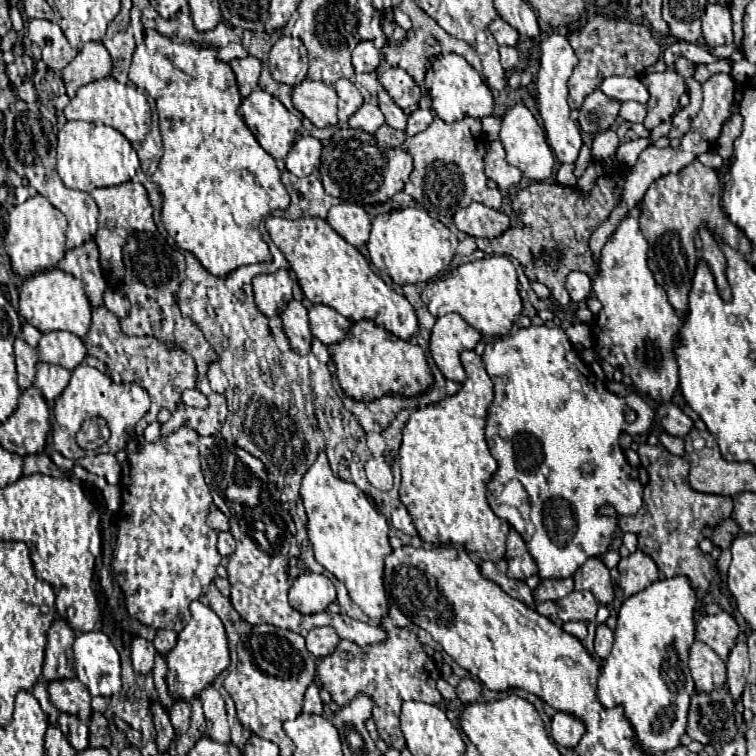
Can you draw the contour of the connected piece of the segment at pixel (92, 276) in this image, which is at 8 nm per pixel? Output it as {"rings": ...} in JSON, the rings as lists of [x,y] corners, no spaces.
{"rings":[[[95,241],[85,243],[85,247],[67,251],[63,261],[57,267],[83,281],[85,295],[87,295],[91,307],[103,305],[103,295],[107,291],[107,283],[105,283],[101,265],[99,265],[99,253],[97,253]]]}

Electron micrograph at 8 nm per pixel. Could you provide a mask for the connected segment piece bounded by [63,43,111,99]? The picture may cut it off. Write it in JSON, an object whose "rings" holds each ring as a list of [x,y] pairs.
{"rings":[[[87,43],[63,71],[67,95],[73,99],[79,87],[109,75],[111,75],[111,57],[107,49],[101,43]]]}

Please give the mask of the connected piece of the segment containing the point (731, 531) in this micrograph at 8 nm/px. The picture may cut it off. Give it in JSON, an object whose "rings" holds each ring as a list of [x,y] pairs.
{"rings":[[[725,519],[723,523],[713,527],[711,541],[717,547],[729,547],[729,543],[739,535],[739,525],[733,519]]]}

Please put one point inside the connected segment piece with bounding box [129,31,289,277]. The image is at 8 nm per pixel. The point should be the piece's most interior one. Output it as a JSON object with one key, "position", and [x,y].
{"position":[217,182]}

